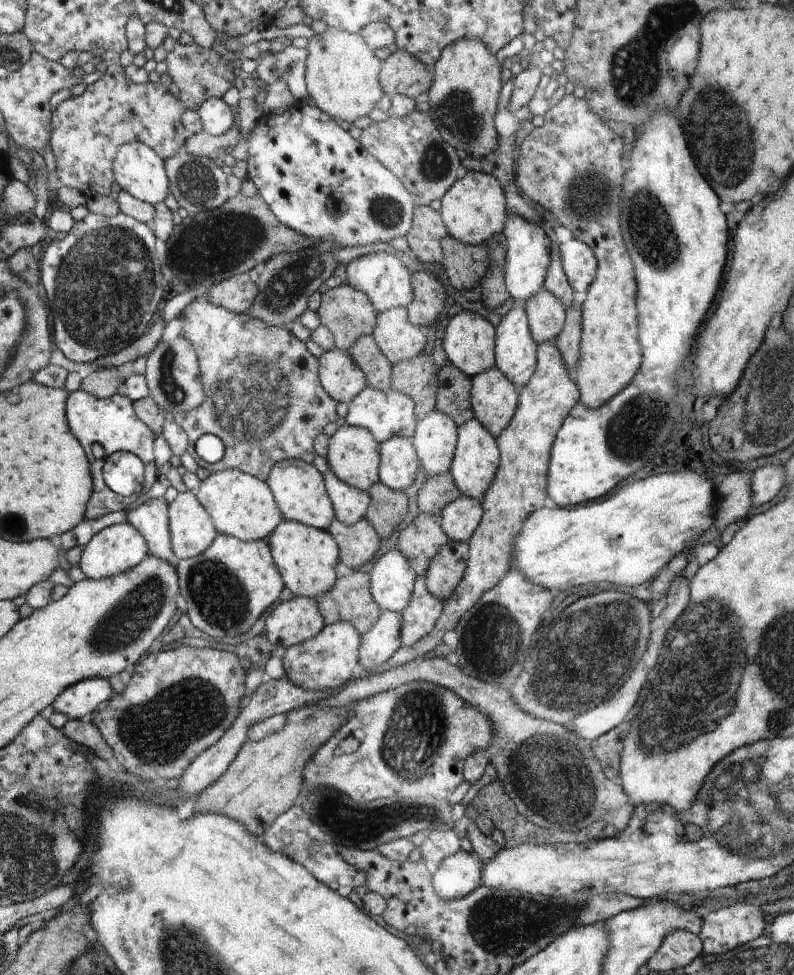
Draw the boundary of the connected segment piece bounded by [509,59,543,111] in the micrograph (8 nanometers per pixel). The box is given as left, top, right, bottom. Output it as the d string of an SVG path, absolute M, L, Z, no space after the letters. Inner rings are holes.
M530 59L527 61L524 70L513 81L513 91L510 97L511 108L509 111L526 106L530 99L535 97L535 91L539 87L538 82L543 76L542 69L543 66L537 60Z

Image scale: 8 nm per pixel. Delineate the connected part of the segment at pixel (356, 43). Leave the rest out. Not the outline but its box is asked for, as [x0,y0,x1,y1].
[305,27,384,126]

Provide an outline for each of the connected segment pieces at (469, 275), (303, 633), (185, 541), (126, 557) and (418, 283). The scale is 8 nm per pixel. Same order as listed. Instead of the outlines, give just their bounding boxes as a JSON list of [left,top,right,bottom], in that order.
[[441,234,489,290],[263,597,325,647],[168,491,218,560],[80,522,150,580],[407,271,447,330]]

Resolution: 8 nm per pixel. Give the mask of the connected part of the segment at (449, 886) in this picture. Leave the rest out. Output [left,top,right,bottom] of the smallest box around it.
[432,849,485,900]

